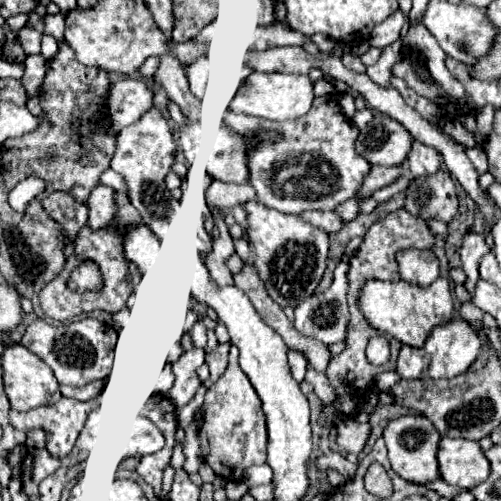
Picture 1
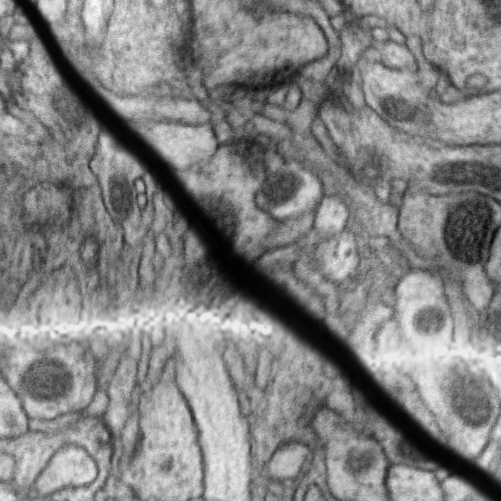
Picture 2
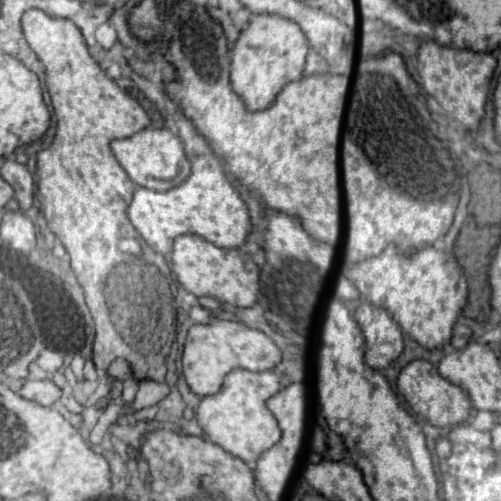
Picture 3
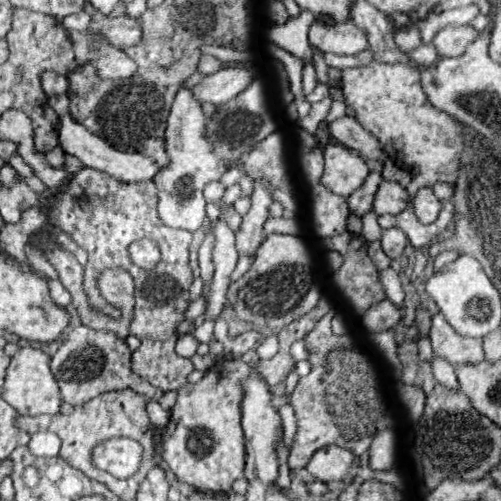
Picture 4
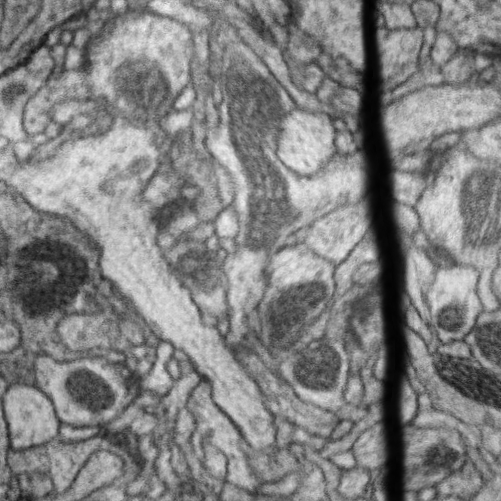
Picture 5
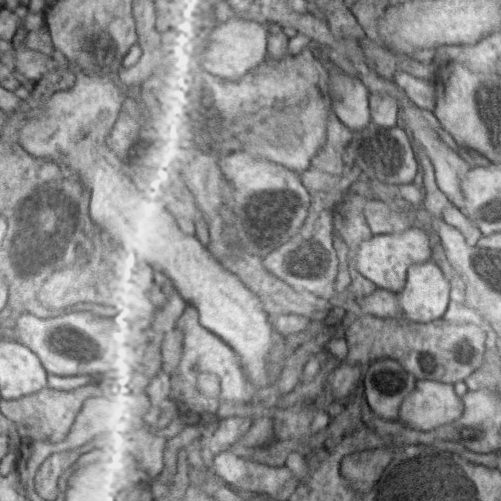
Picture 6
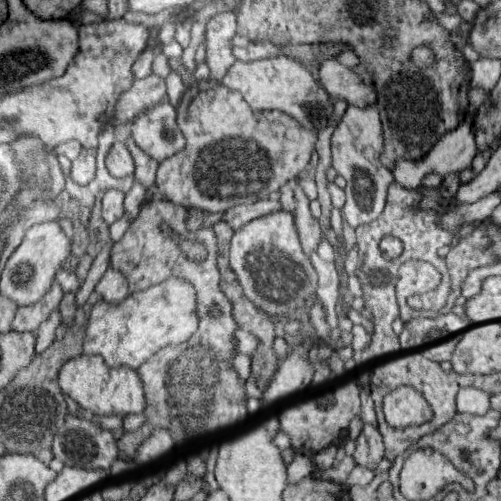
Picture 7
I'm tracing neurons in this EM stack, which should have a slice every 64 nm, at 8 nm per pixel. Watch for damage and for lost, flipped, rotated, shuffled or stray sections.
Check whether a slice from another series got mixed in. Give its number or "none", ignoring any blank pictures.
3

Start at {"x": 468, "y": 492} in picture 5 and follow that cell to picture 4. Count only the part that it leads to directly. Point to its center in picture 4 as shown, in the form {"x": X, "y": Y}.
{"x": 456, "y": 444}

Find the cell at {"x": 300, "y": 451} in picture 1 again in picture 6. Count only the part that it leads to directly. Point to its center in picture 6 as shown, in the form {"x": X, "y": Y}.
{"x": 77, "y": 119}

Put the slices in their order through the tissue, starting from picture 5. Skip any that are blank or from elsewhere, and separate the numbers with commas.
5, 6, 1, 2, 7, 4

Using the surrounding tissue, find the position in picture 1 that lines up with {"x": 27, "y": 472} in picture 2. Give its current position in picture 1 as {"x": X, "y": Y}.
{"x": 67, "y": 437}

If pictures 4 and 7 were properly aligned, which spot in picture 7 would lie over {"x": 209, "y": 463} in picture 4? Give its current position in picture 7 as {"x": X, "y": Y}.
{"x": 313, "y": 414}

